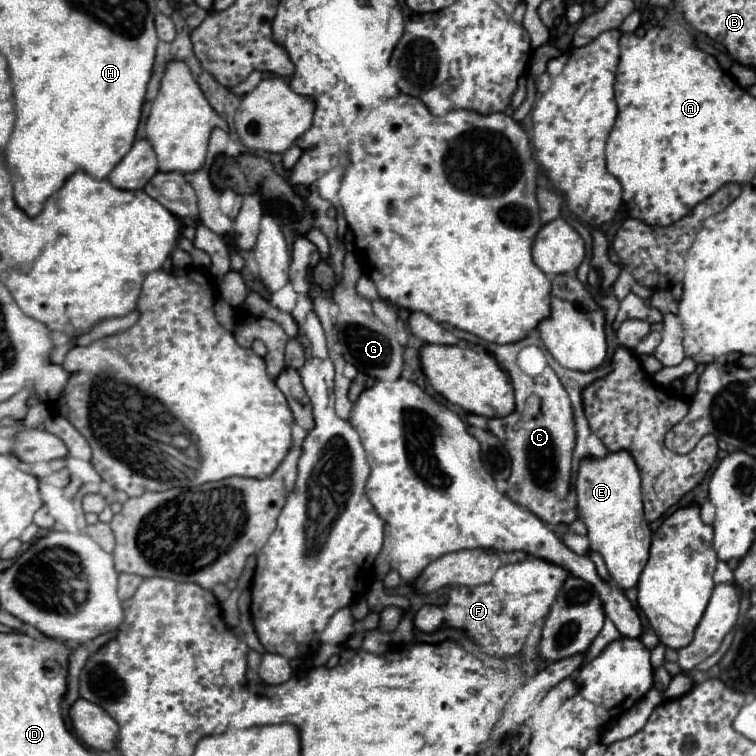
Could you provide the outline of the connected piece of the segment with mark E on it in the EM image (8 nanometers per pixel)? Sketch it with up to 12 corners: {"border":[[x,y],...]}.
{"border":[[629,452],[583,460],[575,490],[591,550],[619,588],[649,558]]}

